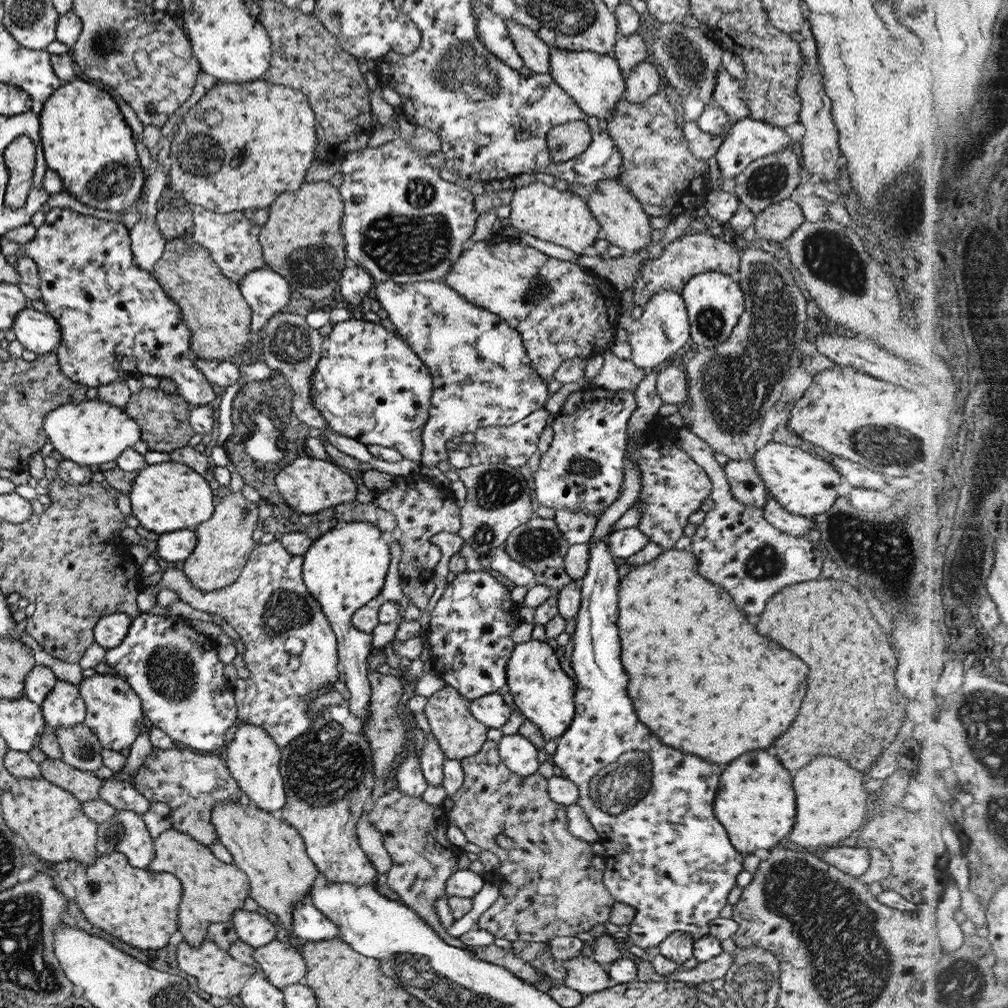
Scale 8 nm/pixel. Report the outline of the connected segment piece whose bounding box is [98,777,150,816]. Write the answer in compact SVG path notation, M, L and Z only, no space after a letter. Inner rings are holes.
M103 779L98 791L98 798L115 810L131 810L141 816L150 807L150 802L129 781Z

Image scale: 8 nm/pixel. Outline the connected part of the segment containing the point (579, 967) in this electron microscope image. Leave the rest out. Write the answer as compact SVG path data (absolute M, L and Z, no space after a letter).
M575 956L563 962L566 975L562 984L576 990L582 996L607 987L608 974L605 967L596 964L590 957Z

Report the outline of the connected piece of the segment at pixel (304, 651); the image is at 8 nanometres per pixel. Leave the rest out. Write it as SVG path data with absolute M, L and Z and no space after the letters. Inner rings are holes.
M275 538L269 544L257 544L251 550L239 576L229 586L202 593L190 585L190 580L181 569L175 569L171 564L163 570L163 576L161 575L161 580L157 583L157 588L172 590L191 608L217 614L237 632L245 648L242 660L250 672L247 679L237 679L233 682L237 720L242 720L244 724L260 726L279 748L309 728L309 717L305 715L308 694L321 687L331 687L341 677L336 653L336 636L319 603L307 592L303 584L302 562L302 556L287 554Z

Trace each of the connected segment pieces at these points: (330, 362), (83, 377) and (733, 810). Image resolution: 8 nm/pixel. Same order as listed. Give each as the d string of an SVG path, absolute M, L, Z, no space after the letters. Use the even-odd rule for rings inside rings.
M349 318L343 322L334 323L329 334L322 337L319 358L310 378L309 398L311 400L311 405L313 405L313 408L317 410L317 413L321 415L321 419L325 419L325 423L331 432L357 440L361 445L376 445L393 449L401 457L419 463L422 450L421 434L423 426L425 425L425 422L427 422L427 409L429 409L431 393L432 376L430 375L428 368L421 362L421 359L413 352L413 350L411 350L411 347L398 337L396 332L386 330L380 323Z
M53 208L44 215L41 226L38 226L35 235L29 242L20 244L25 256L31 258L37 265L40 285L37 290L42 294L41 301L46 306L46 313L52 316L61 329L60 346L54 351L61 372L73 382L81 383L87 388L97 388L98 386L109 384L110 382L123 381L123 376L133 376L140 378L143 375L156 376L157 378L169 378L175 386L176 391L182 396L182 399L188 403L190 408L207 405L213 400L215 393L211 389L211 383L205 380L192 363L191 350L189 348L190 330L180 319L180 310L178 306L161 290L161 287L155 281L151 273L141 270L133 262L133 255L130 249L130 240L128 237L128 228L122 223L104 221L90 215L76 213L67 208Z
M751 750L737 756L733 762L725 765L719 775L717 790L713 799L712 811L719 824L725 829L731 846L741 854L752 853L756 848L769 850L791 830L795 804L791 790L791 776L777 762L775 756L769 756L765 750Z

